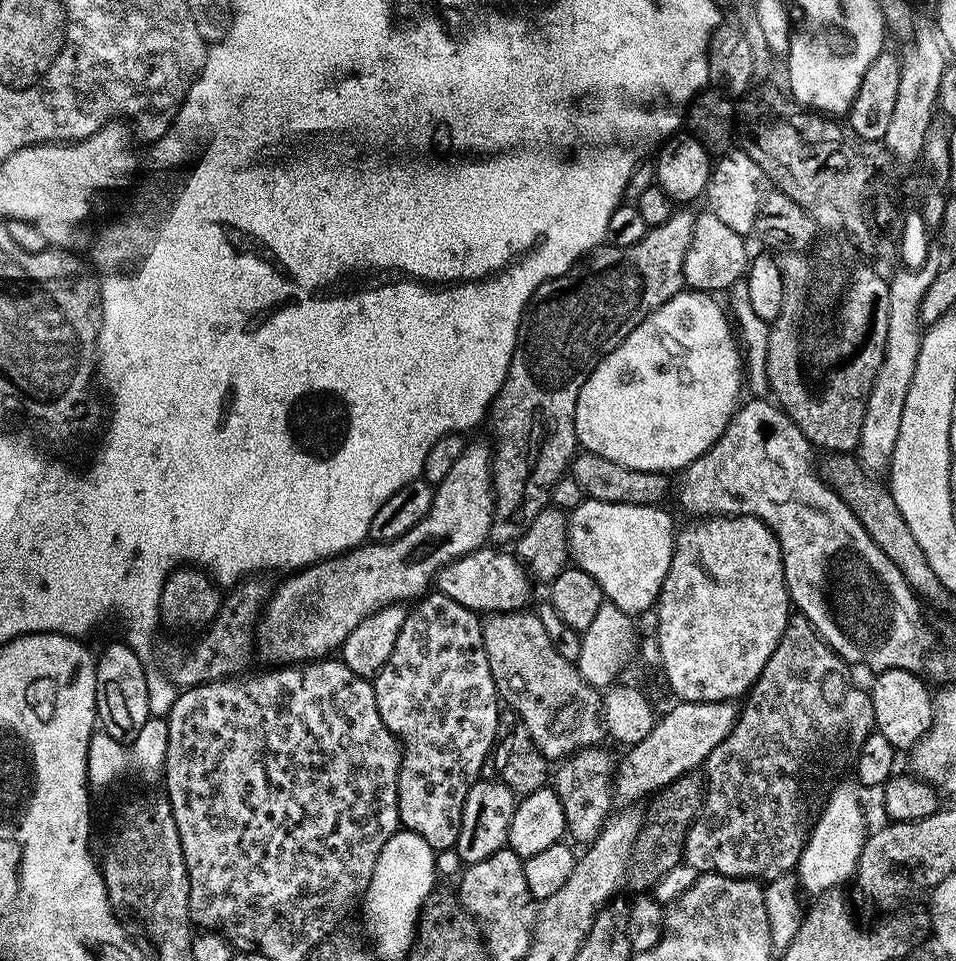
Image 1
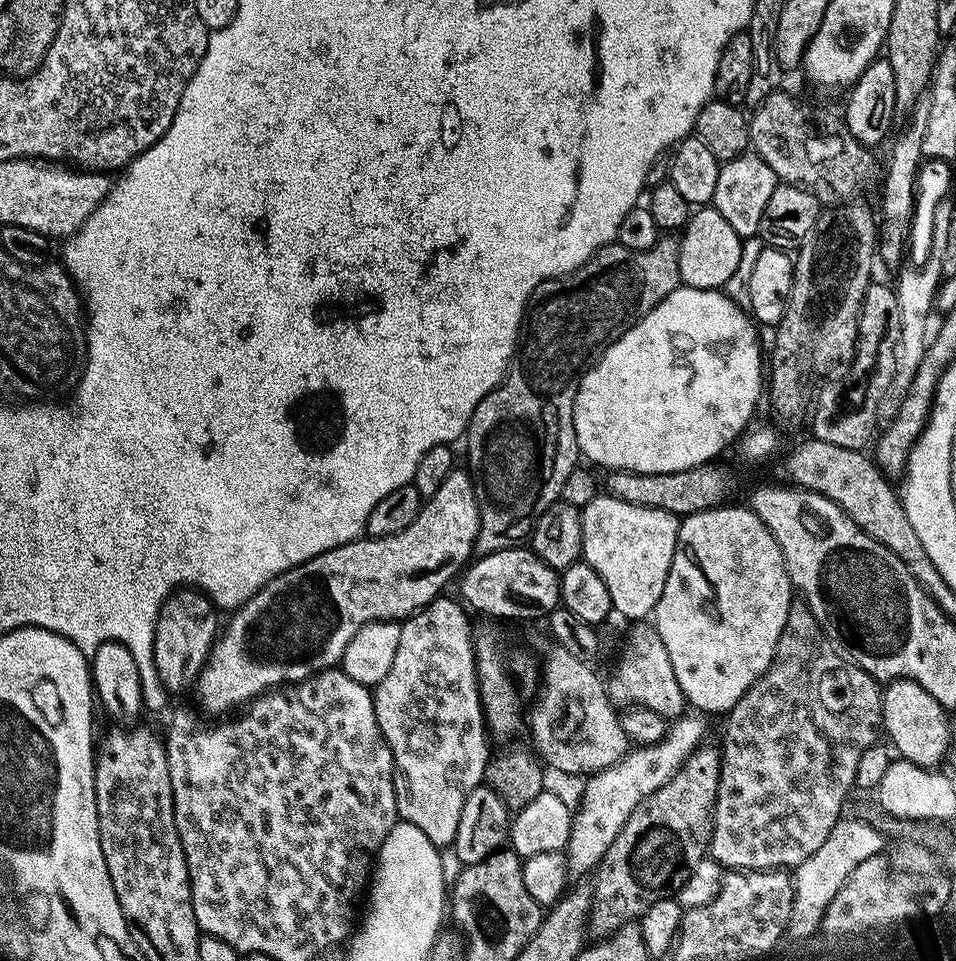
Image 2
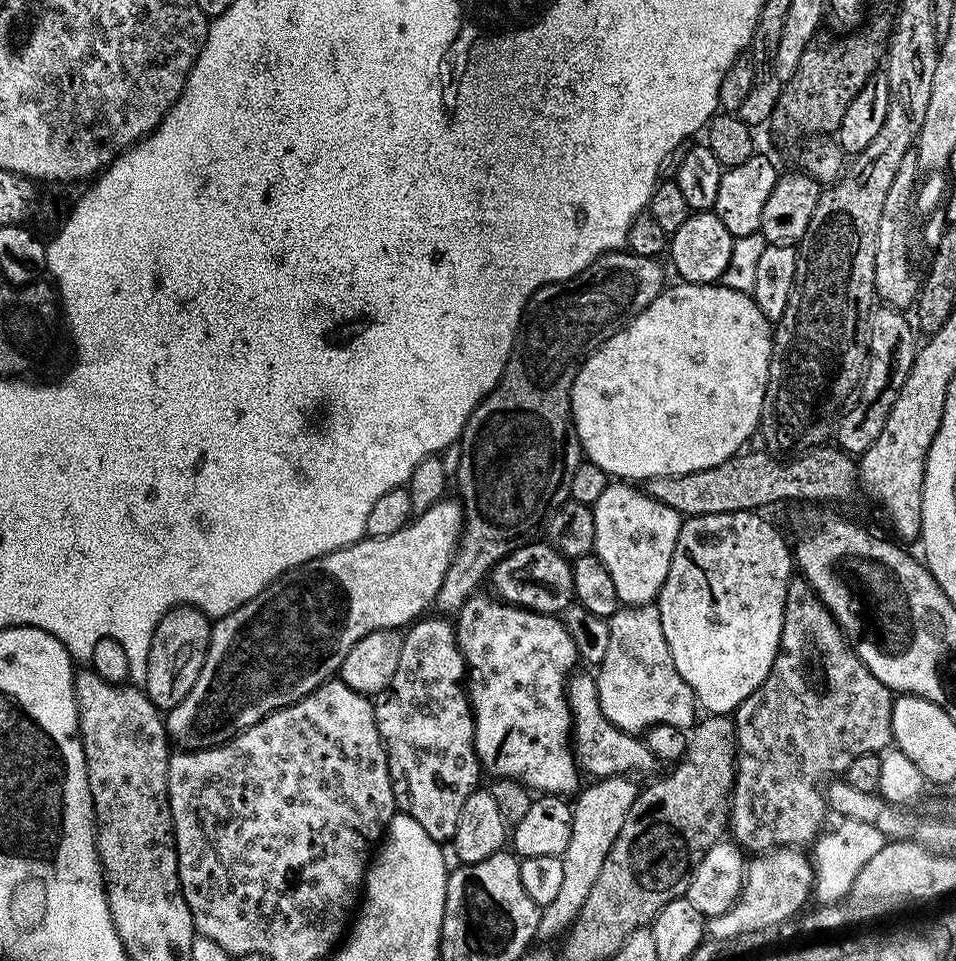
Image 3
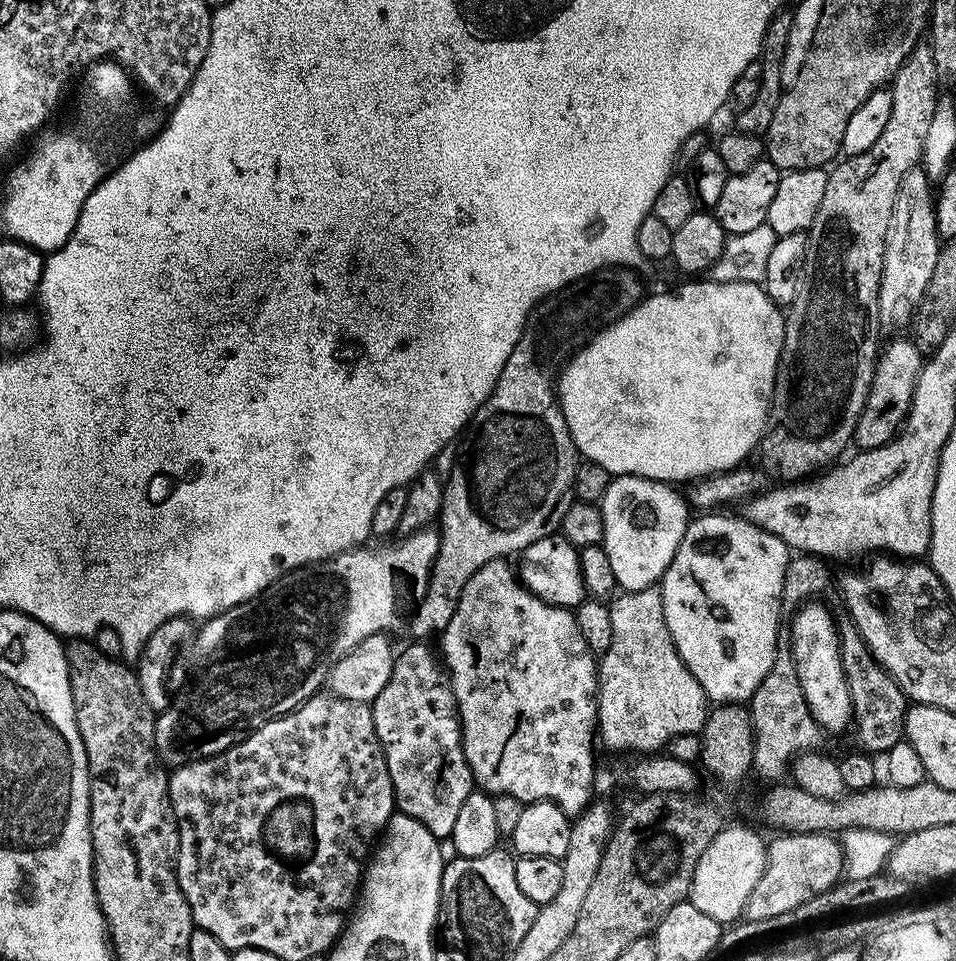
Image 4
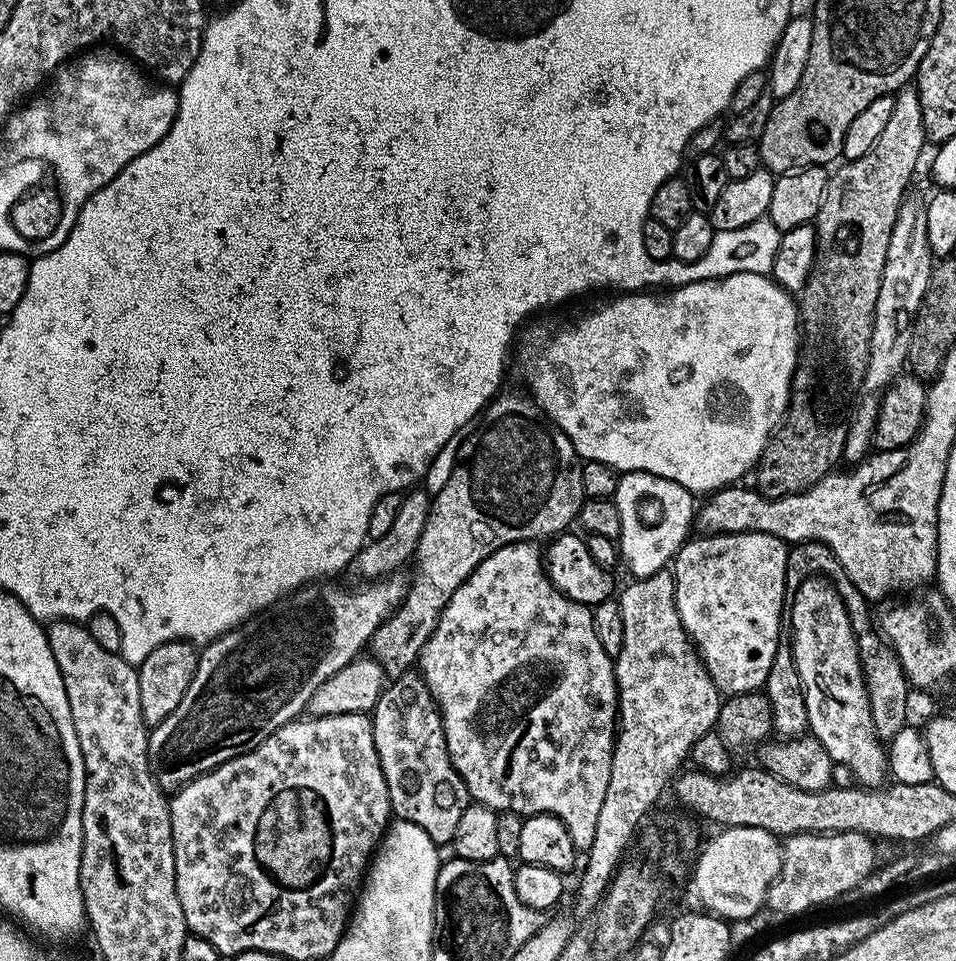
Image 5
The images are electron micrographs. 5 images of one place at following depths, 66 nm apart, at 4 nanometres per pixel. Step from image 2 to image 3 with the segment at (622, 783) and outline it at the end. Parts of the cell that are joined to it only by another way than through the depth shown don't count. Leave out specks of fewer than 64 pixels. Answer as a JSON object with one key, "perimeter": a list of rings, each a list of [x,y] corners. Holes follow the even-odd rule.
{"perimeter":[[[627,775],[614,776],[608,779],[597,779],[594,784],[581,787],[572,804],[572,829],[570,830],[570,846],[566,846],[562,862],[562,887],[554,902],[543,905],[538,936],[542,941],[552,940],[555,936],[563,937],[569,931],[576,915],[586,903],[590,894],[590,886],[598,882],[598,873],[602,870],[602,862],[606,862],[606,854],[610,854],[610,846],[614,846],[614,838],[618,838],[618,830],[622,830],[622,822],[626,822],[626,814],[630,814],[630,806],[634,806],[638,784]]]}

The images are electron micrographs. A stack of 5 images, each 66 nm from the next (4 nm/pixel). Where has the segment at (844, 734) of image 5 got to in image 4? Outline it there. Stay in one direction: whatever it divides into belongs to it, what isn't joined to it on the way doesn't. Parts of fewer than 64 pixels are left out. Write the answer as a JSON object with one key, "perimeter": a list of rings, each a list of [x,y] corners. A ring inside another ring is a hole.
{"perimeter":[[[808,602],[796,609],[792,620],[792,661],[796,664],[796,673],[802,686],[804,700],[808,709],[814,714],[814,718],[820,723],[825,733],[849,731],[852,719],[852,695],[848,689],[848,679],[844,673],[844,659],[840,653],[840,633],[838,631],[838,620],[835,620],[820,602]]]}

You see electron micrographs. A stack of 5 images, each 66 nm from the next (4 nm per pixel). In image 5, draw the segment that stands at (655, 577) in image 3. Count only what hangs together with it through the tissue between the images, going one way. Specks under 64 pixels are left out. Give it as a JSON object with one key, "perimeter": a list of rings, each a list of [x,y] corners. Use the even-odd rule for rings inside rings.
{"perimeter":[[[625,472],[620,476],[614,499],[618,518],[622,518],[618,541],[619,559],[628,563],[629,570],[633,572],[632,576],[636,578],[650,576],[663,569],[680,551],[685,540],[689,539],[688,527],[691,529],[694,524],[693,493],[670,478],[662,478],[649,472]]]}

